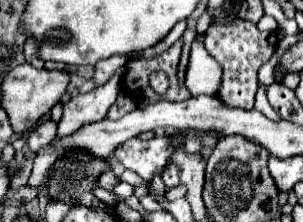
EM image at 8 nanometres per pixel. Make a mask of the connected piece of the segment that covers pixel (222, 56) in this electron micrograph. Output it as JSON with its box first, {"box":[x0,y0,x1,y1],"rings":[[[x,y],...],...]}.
{"box":[205,17,277,109],"rings":[[[233,17],[229,23],[215,23],[207,29],[205,47],[223,67],[223,85],[219,91],[219,99],[231,107],[251,109],[257,91],[257,71],[275,53],[277,33],[261,33],[255,23]]]}

